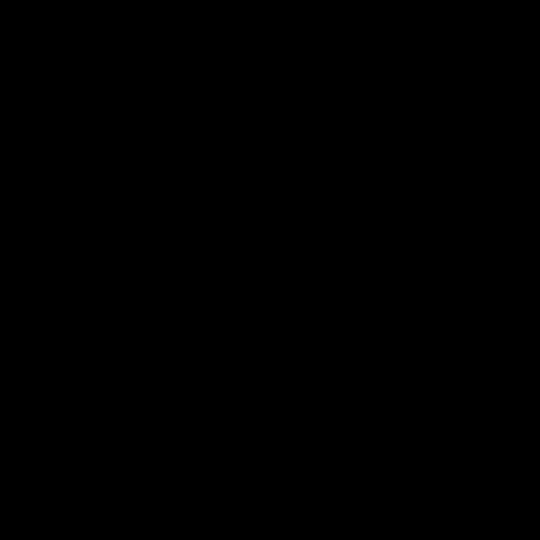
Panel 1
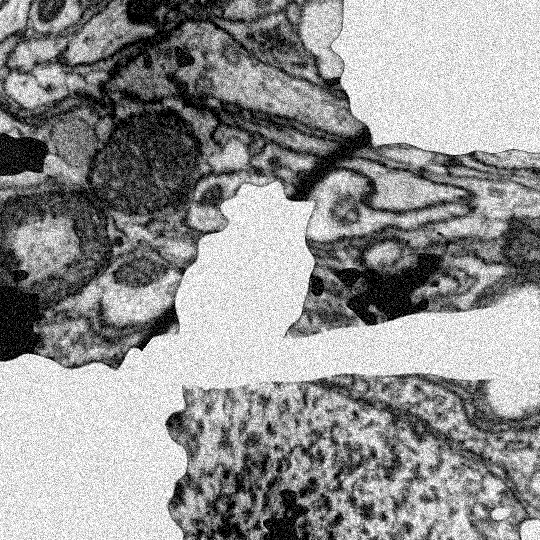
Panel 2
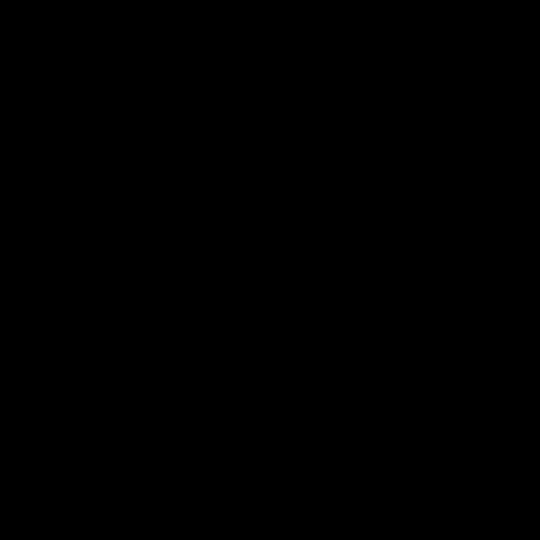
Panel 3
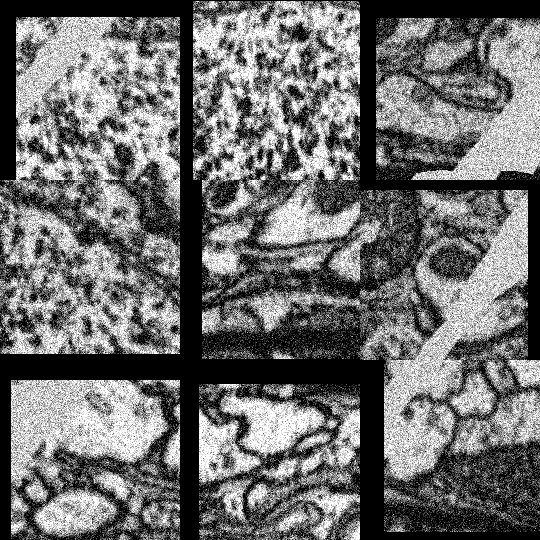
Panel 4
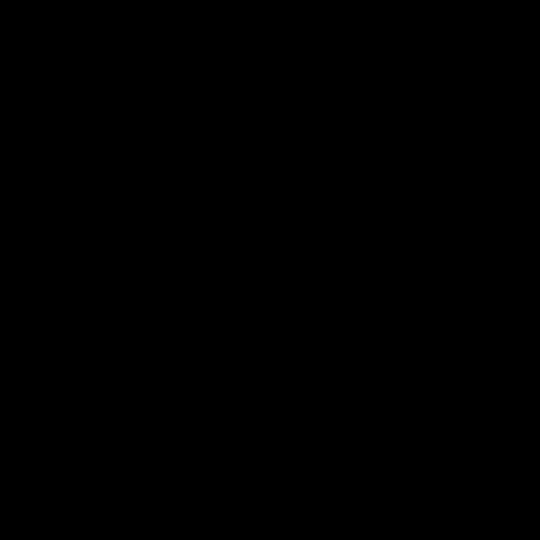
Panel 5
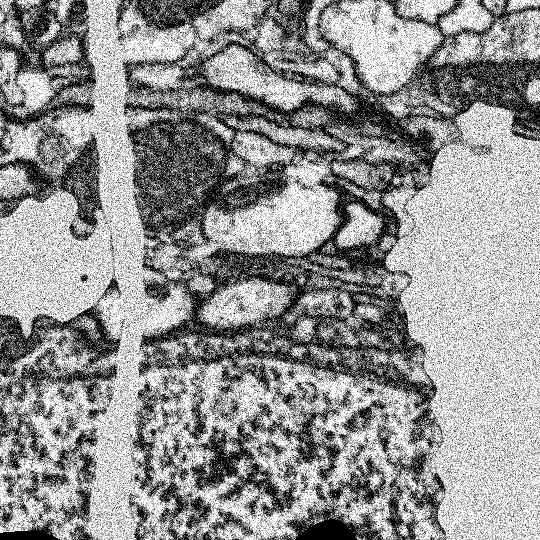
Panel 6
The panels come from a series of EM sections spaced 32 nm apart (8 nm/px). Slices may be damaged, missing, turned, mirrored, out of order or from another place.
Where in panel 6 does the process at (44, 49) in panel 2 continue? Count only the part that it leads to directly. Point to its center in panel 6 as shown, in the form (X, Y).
(70, 50)

